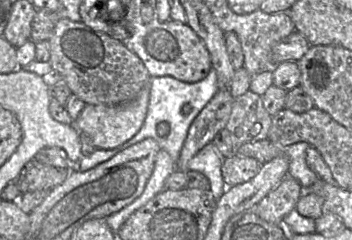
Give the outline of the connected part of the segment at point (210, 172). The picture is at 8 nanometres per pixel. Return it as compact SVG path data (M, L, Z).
M210 142L195 154L187 164L187 170L195 170L204 174L210 183L210 191L218 200L228 186L222 176L222 163L224 157L218 152L216 146Z

